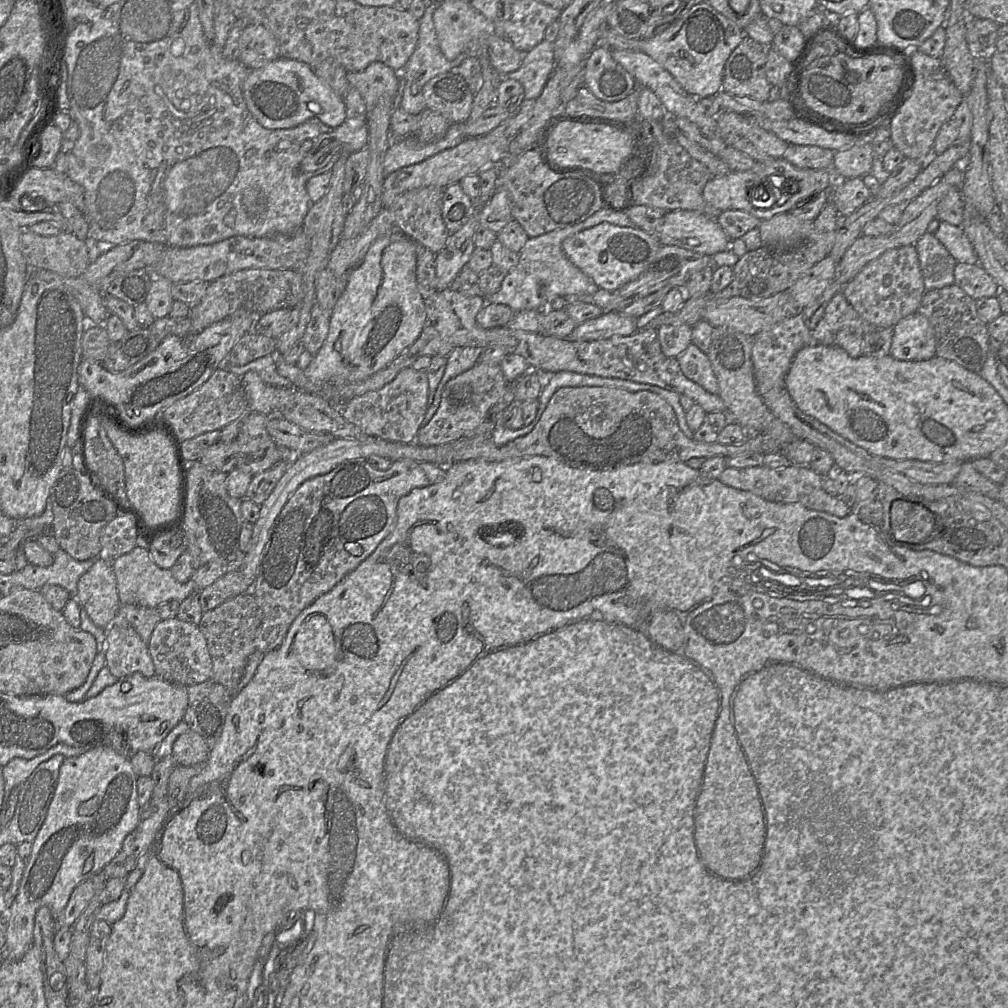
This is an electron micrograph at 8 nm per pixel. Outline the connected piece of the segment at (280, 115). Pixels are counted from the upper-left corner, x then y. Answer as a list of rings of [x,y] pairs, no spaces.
[[[278,58],[250,70],[242,84],[242,93],[250,113],[267,129],[293,128],[314,117],[334,129],[346,119],[343,98],[325,84],[307,63],[299,60]]]

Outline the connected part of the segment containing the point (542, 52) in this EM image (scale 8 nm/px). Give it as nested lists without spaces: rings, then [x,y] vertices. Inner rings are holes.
[[[543,40],[524,54],[521,66],[504,78],[517,80],[523,85],[525,98],[536,100],[542,93],[555,67],[554,43]]]

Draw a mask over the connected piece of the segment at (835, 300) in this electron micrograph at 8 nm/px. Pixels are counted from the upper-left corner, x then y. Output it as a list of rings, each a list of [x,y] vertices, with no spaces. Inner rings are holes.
[[[842,291],[837,292],[829,301],[822,318],[834,333],[842,328],[851,328],[865,335],[877,329],[884,329],[877,328],[863,319],[847,301]]]

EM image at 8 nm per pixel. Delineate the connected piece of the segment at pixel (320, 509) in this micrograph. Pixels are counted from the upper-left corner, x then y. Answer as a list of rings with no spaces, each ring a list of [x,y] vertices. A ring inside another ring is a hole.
[[[351,459],[326,474],[304,481],[275,519],[257,577],[244,593],[252,594],[262,610],[262,622],[254,640],[255,651],[266,654],[280,646],[301,611],[353,572],[392,531],[399,499],[415,488],[440,481],[445,473],[446,467],[411,459],[392,461],[386,470],[374,469],[365,459]]]

